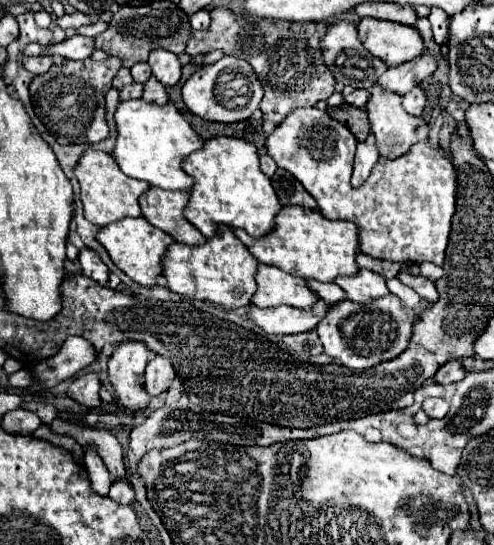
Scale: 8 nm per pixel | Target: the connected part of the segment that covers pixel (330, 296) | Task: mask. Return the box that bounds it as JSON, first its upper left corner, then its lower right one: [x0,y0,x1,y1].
[308,281,346,305]

